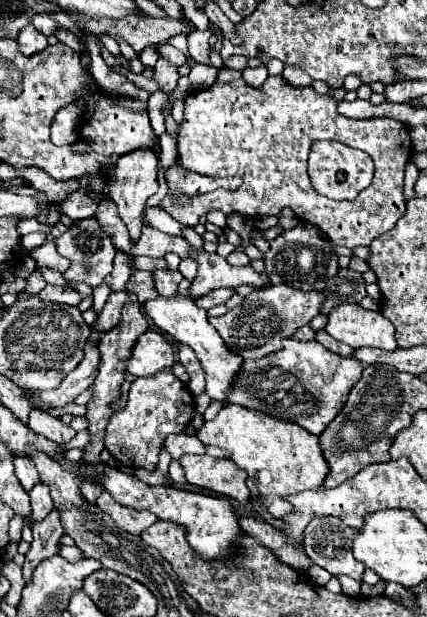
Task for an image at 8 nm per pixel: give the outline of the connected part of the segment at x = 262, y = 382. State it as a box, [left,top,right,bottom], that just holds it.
[226,340,364,434]

